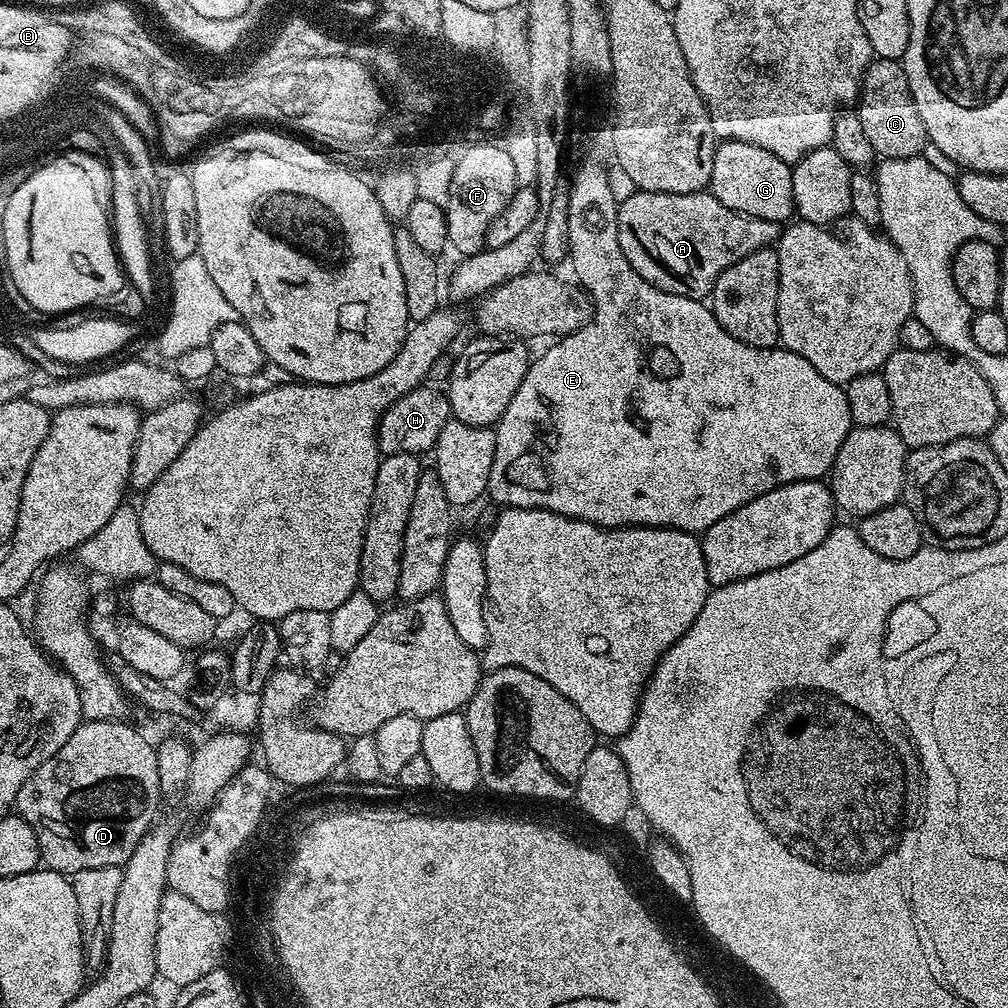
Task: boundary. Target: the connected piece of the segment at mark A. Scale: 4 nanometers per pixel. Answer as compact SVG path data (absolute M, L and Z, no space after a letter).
M711 191L690 194L641 192L619 201L618 242L626 262L658 290L704 300L717 278L746 254L771 248L779 241L781 225L722 206Z

